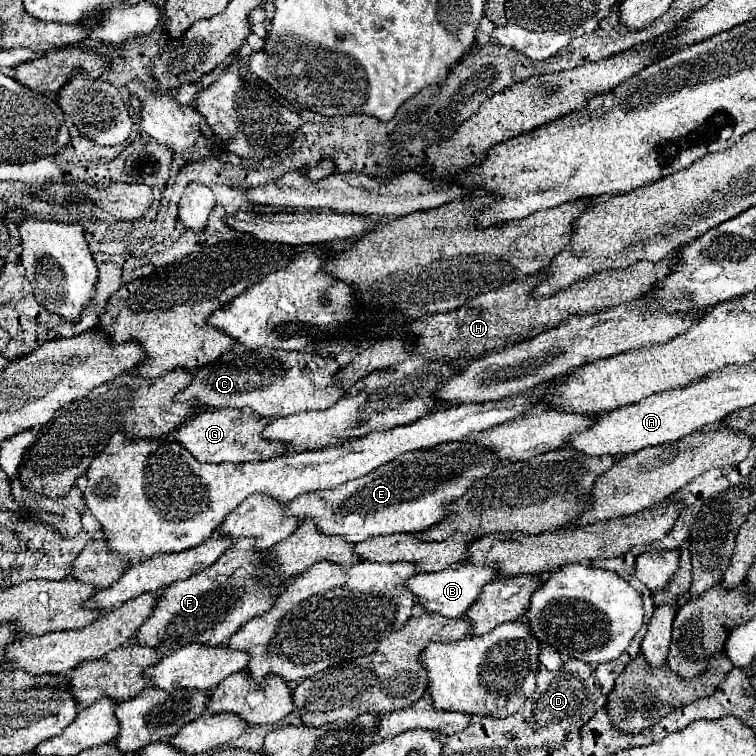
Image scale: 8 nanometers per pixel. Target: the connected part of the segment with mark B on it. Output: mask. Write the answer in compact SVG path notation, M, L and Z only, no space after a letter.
M461 562L459 566L431 572L431 574L415 574L413 578L407 580L407 588L419 596L421 606L427 612L437 612L445 618L461 618L467 614L469 606L475 604L475 598L479 598L483 586L487 582L493 582L499 578L499 570L495 566L473 566L471 562Z

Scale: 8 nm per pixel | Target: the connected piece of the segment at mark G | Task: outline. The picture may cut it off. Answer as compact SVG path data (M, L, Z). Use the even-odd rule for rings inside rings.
M199 410L193 420L183 424L173 438L181 442L199 462L223 463L267 460L273 456L273 446L279 442L263 442L259 438L267 418L251 418L251 414L239 414L239 410Z

